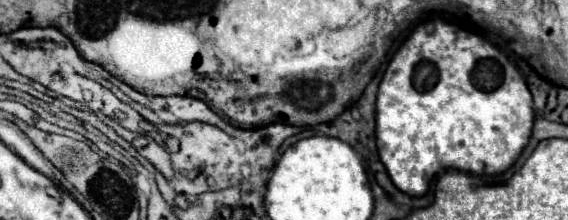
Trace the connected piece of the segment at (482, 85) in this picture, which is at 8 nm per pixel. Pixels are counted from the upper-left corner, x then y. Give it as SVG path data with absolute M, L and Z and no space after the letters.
M438 19L430 25L430 29L418 25L392 57L380 81L376 99L376 145L380 161L392 183L412 197L426 195L430 181L442 169L486 175L504 173L520 157L534 125L534 107L528 85L500 49L476 33L448 21Z

